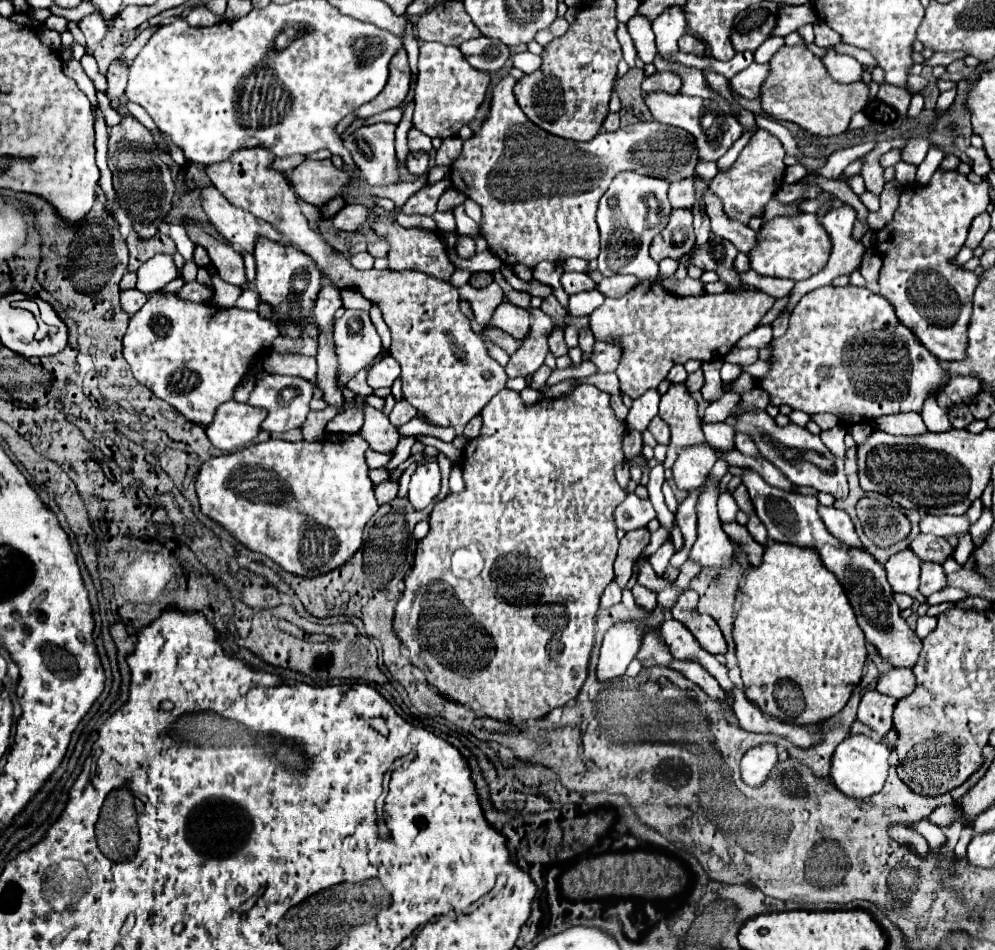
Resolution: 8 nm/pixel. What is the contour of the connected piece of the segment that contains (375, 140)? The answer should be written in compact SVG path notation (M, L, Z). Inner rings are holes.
M380 122L360 126L344 138L344 146L352 154L362 178L372 186L398 182L394 130L394 124Z

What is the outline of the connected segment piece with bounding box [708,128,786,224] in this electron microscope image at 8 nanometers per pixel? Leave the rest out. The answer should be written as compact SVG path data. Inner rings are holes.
M758 130L752 140L744 146L736 162L728 170L718 170L718 174L710 180L710 190L722 200L724 212L728 220L748 224L752 218L762 218L766 204L774 198L784 180L784 148L776 136L766 130Z

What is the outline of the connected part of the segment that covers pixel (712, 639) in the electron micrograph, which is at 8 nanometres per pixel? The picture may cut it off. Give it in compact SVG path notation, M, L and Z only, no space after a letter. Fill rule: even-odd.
M686 588L680 592L678 602L671 610L672 617L682 622L694 634L694 638L700 642L700 646L706 652L724 654L726 642L724 642L724 636L722 636L718 624L708 614L700 614L696 610L696 606L688 607L690 602L698 602L698 594L694 590Z

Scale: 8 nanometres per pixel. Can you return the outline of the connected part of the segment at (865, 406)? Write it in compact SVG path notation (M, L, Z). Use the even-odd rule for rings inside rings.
M852 284L844 288L820 286L802 296L790 314L786 334L772 340L772 346L772 370L758 382L770 392L770 402L776 406L788 404L808 414L832 412L844 426L874 422L874 418L888 414L922 412L924 402L930 396L938 396L950 378L948 368L898 320L894 306L884 296Z

